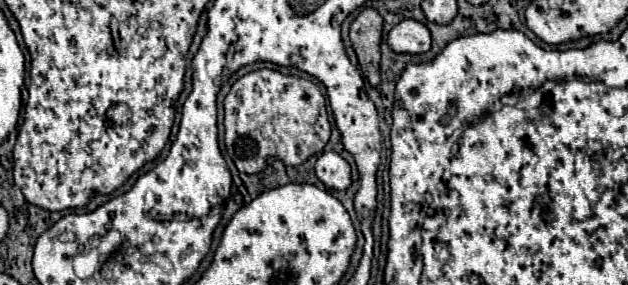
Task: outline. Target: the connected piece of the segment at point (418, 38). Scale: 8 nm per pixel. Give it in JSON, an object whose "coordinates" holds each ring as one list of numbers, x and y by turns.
{"coordinates":[[406,18,390,30,388,44,394,52,408,52,408,54,428,52,430,50,430,30,422,22,414,18]]}

